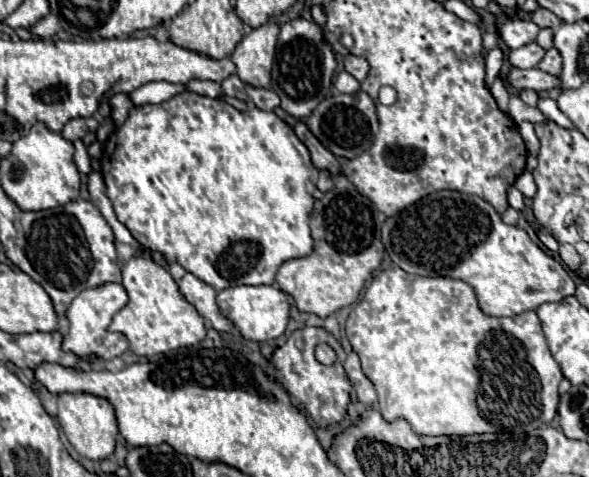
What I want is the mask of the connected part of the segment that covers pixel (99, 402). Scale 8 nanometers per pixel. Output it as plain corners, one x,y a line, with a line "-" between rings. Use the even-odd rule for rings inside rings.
63,393
57,397
57,403
59,403
59,415
57,415
59,425
79,455
91,461
103,461
113,455
117,421
115,421
113,407
107,399
101,399
89,393
75,393
75,395

